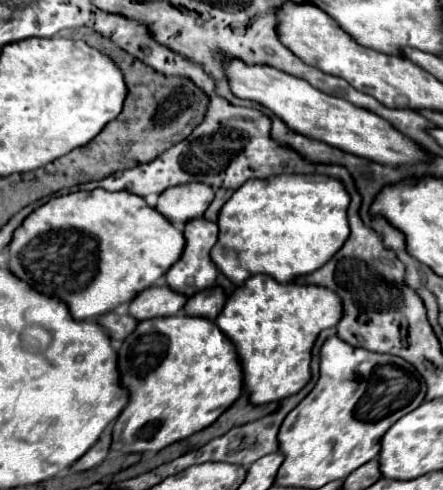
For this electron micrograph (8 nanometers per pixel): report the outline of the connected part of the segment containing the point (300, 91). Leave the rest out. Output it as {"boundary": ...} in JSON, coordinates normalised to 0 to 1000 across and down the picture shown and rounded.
{"boundary":[[[497,112],[497,124],[501,124],[506,149],[515,157],[519,186],[533,198],[587,210],[591,218],[609,222],[623,239],[632,239],[655,263],[664,263],[677,276],[731,288],[781,312],[826,320],[826,324],[871,333],[871,337],[939,333],[962,320],[962,312],[935,288],[926,288],[921,280],[898,271],[876,247],[867,247],[849,231],[804,218],[781,202],[736,194],[736,190],[709,182],[686,161],[637,149],[609,133],[587,133],[587,129],[560,133],[537,116]]]}

